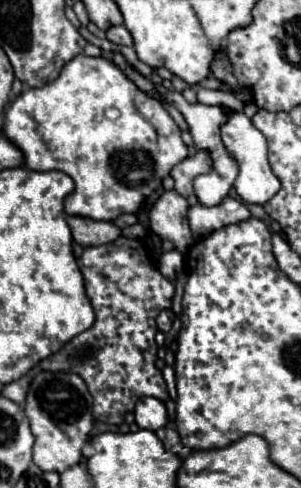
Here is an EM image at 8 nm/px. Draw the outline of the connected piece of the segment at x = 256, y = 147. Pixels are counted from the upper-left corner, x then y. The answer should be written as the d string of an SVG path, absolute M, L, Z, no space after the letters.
M236 113L228 119L226 125L222 125L222 141L224 141L226 149L234 155L234 159L238 161L238 167L240 167L240 173L234 181L234 189L240 195L240 199L244 203L254 203L254 205L264 205L266 201L270 201L278 193L280 181L270 169L264 135L252 125L252 121L244 113Z

